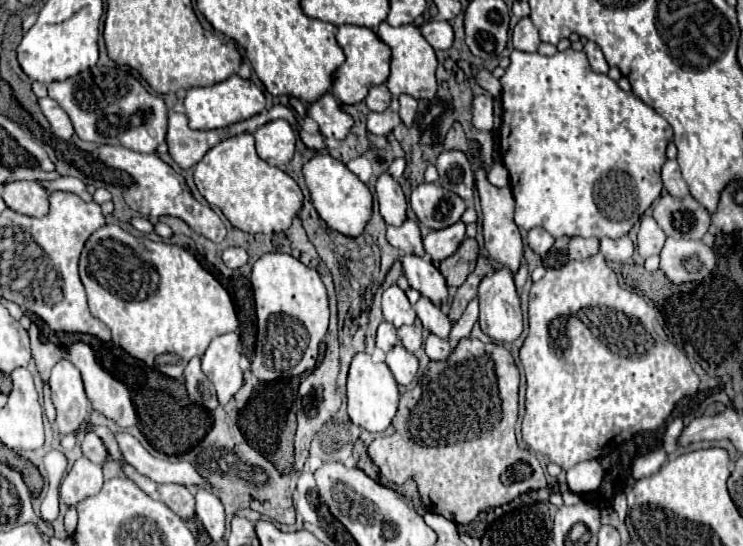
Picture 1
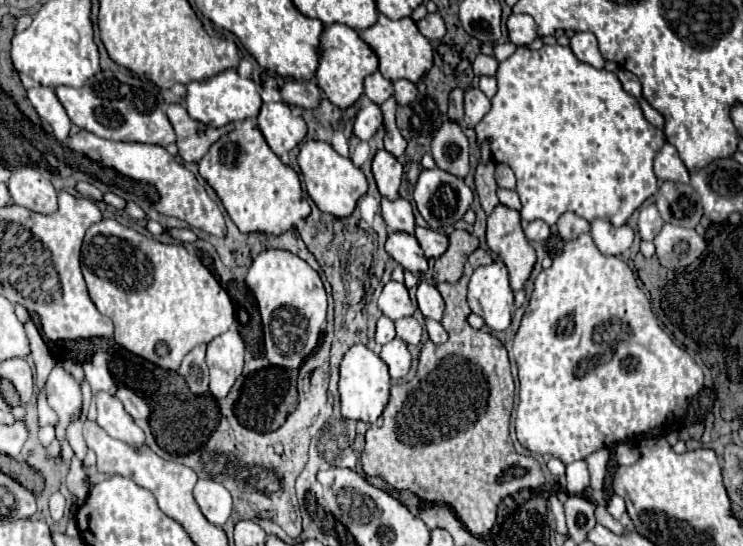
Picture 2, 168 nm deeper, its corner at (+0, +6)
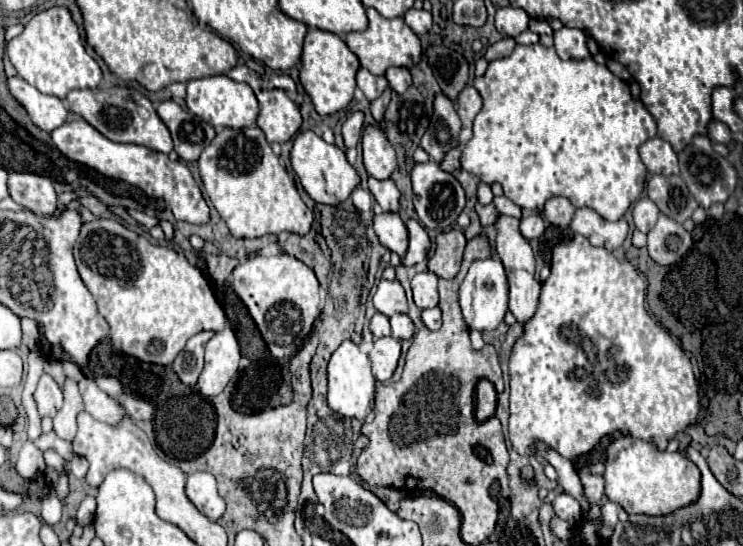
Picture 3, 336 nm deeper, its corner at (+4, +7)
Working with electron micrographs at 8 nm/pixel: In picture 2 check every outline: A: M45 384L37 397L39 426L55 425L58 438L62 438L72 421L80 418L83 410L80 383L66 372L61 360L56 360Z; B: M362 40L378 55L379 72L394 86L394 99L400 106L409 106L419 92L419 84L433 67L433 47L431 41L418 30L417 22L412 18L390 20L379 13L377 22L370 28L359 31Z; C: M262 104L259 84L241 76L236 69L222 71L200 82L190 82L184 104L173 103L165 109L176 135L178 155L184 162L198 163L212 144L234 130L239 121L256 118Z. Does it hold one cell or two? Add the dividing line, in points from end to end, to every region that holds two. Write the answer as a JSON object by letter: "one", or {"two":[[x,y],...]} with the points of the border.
{"A":{"two":[[45,387],[46,401],[56,415],[56,425]]},"B":{"two":[[392,82],[396,79],[405,78],[418,84]]},"C":{"two":[[184,103],[187,112],[194,119],[206,125],[220,126],[229,122],[236,123]]}}

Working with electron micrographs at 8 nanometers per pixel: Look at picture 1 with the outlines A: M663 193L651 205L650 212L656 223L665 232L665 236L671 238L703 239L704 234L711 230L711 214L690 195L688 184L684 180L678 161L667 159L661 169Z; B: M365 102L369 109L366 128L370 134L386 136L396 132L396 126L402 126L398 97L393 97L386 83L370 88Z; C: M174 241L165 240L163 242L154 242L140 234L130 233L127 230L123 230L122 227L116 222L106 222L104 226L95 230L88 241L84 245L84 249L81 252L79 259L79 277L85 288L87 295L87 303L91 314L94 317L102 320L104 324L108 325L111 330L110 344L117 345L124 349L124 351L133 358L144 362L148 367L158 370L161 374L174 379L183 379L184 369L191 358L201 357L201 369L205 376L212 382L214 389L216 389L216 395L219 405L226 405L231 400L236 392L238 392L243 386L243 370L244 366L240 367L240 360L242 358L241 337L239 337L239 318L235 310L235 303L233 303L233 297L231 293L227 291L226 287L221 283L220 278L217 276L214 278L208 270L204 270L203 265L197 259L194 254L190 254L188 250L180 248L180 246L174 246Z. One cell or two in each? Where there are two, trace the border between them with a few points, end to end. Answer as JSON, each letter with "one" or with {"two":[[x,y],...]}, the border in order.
{"A":{"two":[[664,190],[677,196],[689,193]]},"B":{"two":[[393,97],[382,111],[369,111]]},"C":{"two":[[237,332],[221,333],[207,346],[201,356]]}}

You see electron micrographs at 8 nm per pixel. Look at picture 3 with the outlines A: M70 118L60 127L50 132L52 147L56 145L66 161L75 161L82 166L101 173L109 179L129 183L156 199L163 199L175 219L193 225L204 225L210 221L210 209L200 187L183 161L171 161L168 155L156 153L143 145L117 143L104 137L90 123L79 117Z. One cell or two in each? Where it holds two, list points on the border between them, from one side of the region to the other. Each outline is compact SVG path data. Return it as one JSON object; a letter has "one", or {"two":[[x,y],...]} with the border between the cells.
{"A":"one"}

